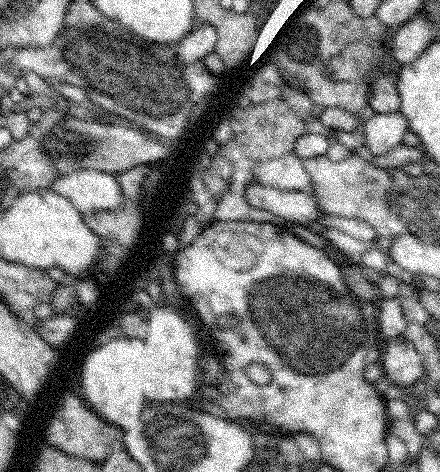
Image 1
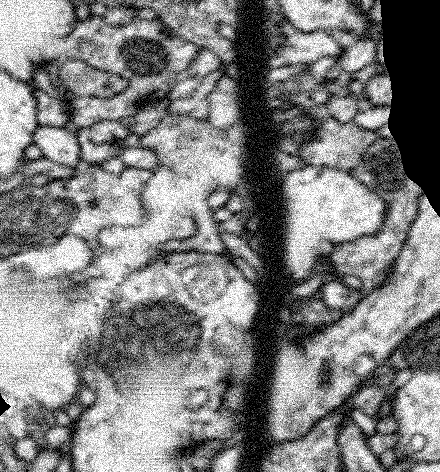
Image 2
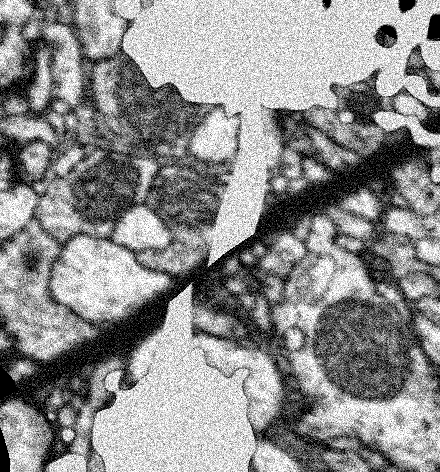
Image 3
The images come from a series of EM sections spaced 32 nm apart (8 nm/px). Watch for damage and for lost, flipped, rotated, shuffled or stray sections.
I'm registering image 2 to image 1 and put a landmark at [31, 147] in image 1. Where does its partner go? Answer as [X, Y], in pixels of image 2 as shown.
[327, 128]

